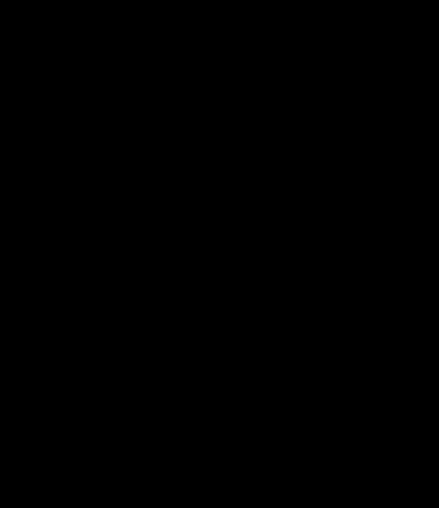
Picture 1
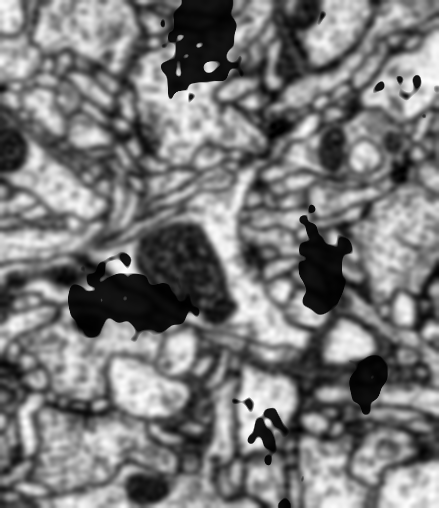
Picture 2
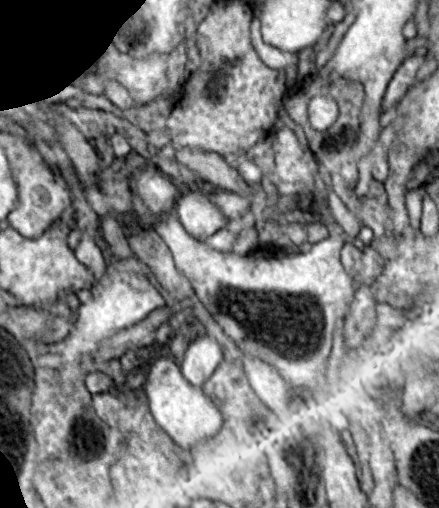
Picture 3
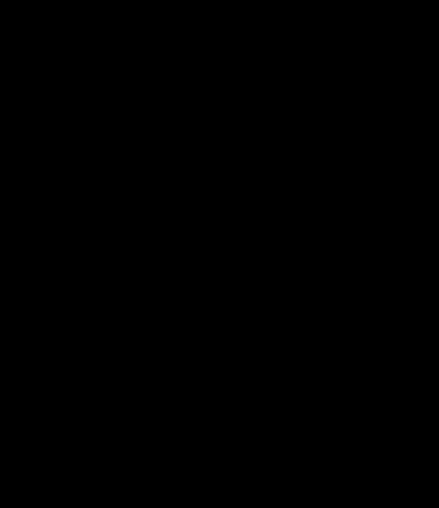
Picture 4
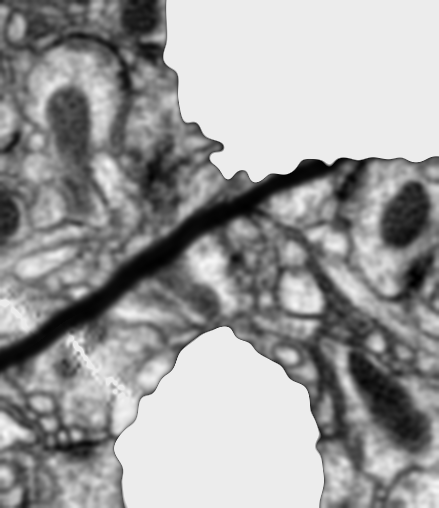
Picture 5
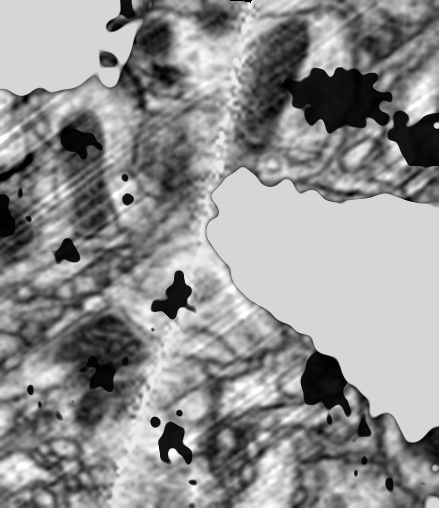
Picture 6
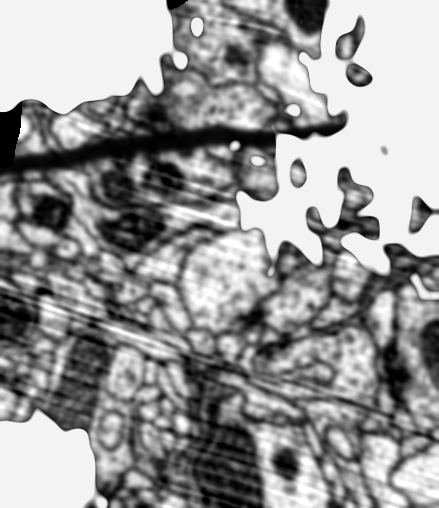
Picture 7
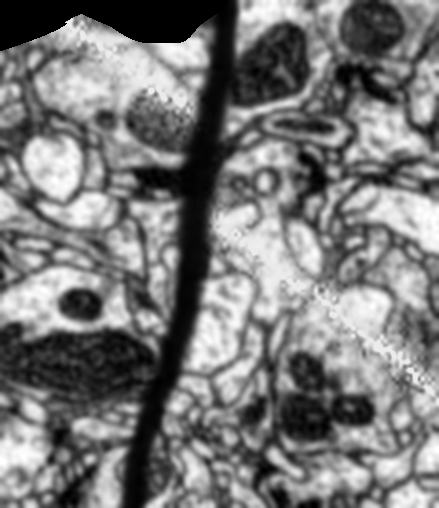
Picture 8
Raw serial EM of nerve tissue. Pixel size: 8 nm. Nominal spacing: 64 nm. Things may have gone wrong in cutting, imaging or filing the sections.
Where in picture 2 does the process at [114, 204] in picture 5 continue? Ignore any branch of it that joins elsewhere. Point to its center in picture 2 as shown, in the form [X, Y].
[87, 85]

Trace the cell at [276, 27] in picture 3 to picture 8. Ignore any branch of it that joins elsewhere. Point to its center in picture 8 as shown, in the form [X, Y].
[52, 162]

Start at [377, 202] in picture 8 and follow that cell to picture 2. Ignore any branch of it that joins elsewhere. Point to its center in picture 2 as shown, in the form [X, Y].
[267, 403]

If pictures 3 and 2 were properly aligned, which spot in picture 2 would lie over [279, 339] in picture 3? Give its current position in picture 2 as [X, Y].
[168, 274]

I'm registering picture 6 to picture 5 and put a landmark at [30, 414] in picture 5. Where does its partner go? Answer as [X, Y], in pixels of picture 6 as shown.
[51, 456]

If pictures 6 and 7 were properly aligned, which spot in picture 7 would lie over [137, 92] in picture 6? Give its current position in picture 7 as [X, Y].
[114, 487]

